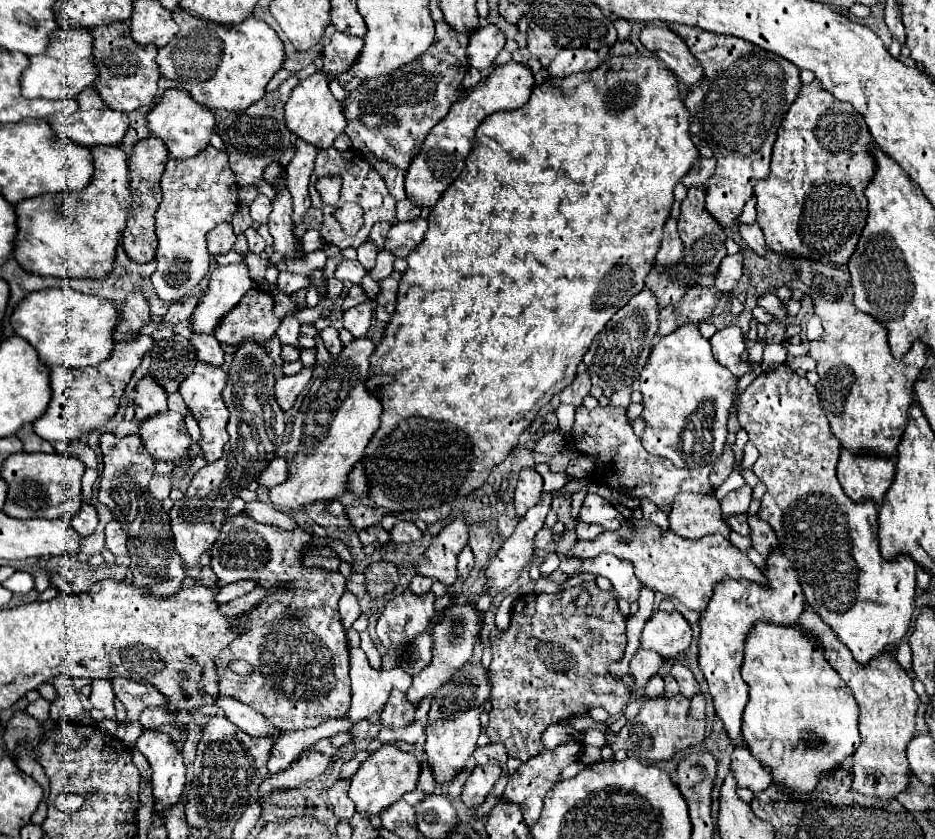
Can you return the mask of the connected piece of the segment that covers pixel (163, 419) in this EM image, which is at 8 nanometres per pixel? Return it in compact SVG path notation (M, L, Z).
M163 411L147 417L141 423L139 435L147 445L147 451L159 461L171 461L177 467L187 463L187 447L191 445L191 437L185 431L185 423L181 413Z

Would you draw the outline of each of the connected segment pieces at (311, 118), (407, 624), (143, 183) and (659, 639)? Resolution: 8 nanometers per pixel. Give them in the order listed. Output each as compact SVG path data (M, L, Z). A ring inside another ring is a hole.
M321 73L307 77L293 89L293 93L285 105L285 121L287 121L287 129L291 133L295 133L299 139L303 139L305 143L311 143L317 149L329 149L347 125L341 103L331 95L329 83Z
M405 591L391 599L377 621L377 635L381 643L387 649L405 653L411 641L419 637L433 619L433 603L433 593L427 593L427 597L415 597L411 591Z
M147 137L141 139L135 147L133 147L133 155L129 161L129 175L131 175L131 211L127 217L127 227L123 231L123 249L127 253L129 259L133 259L135 263L149 263L155 259L155 245L157 245L157 237L155 237L155 211L159 207L161 201L161 175L167 163L167 149L163 145L163 141L159 141L157 137Z
M657 611L641 633L641 647L655 649L661 657L677 657L691 643L691 627L681 613Z

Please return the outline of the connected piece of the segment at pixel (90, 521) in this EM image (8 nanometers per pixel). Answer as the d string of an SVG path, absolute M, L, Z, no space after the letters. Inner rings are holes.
M83 505L81 511L71 519L71 527L81 535L81 537L87 537L93 533L93 529L97 527L97 511L95 507L91 505Z

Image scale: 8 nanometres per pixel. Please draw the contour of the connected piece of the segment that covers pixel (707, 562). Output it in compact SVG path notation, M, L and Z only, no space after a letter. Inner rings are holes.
M625 519L619 529L603 531L595 541L577 541L567 555L575 559L591 559L599 553L613 553L621 559L629 559L635 567L637 579L643 585L663 593L665 597L679 599L687 609L693 611L703 611L707 607L719 579L739 577L765 585L761 569L755 567L749 557L735 549L723 535L705 535L691 541L675 535L673 531L661 531L653 521L647 519Z

